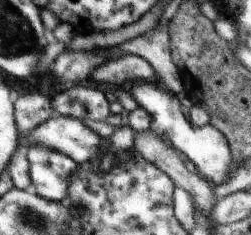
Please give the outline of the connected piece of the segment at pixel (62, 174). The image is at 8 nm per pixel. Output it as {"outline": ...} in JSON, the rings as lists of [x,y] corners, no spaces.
{"outline":[[[46,146],[28,148],[33,192],[53,202],[65,199],[77,163]]]}

